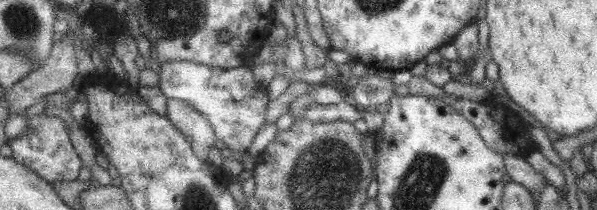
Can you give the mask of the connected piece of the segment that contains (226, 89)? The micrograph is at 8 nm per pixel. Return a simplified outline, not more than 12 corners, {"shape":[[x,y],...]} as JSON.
{"shape":[[161,63],[171,99],[199,109],[231,151],[265,124],[249,67]]}

